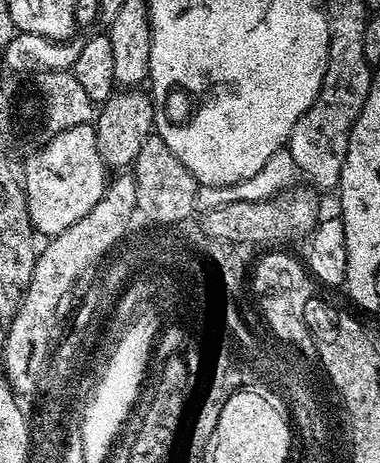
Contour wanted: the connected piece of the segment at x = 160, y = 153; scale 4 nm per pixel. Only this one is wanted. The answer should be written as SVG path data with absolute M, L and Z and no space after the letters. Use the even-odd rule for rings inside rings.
M152 135L144 139L144 147L140 147L140 155L136 155L132 166L136 183L136 203L138 213L148 220L155 221L158 227L178 227L181 221L189 219L196 213L198 180L172 155L172 147L164 143L164 139Z

